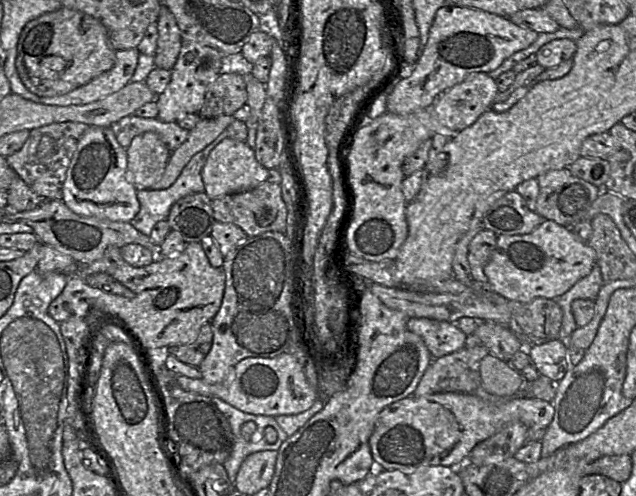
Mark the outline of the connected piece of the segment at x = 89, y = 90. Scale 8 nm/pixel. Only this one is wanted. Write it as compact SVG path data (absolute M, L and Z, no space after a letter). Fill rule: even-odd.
M137 48L115 53L112 69L98 75L75 90L56 97L40 97L48 105L84 105L107 97L130 83L137 68L140 52Z

